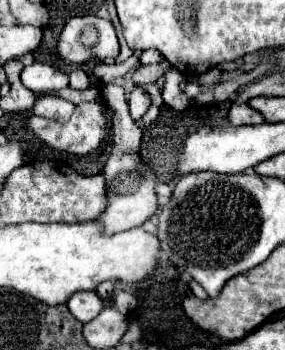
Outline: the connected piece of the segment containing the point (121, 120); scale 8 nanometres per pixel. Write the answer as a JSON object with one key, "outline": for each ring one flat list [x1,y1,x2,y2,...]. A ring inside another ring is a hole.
{"outline":[[106,84,102,90,102,98,112,110,112,154,104,164,102,176,106,180,106,210,100,214,98,222,102,226,104,234,116,234,122,230,130,230,136,226,142,226,156,210,156,194,154,194,154,184,156,178,148,166,140,162,138,148,142,140,142,130,140,126,130,118,128,114,128,100,124,94,124,88,118,84]]}

